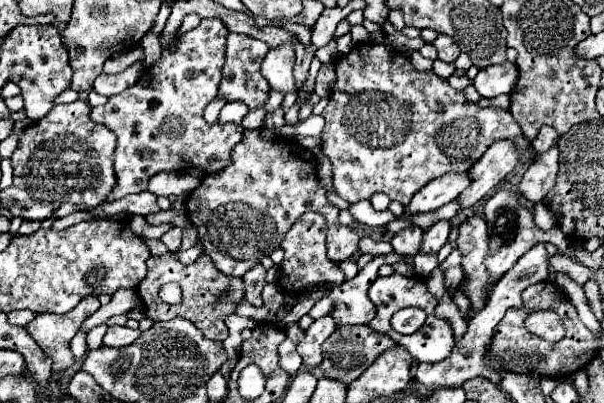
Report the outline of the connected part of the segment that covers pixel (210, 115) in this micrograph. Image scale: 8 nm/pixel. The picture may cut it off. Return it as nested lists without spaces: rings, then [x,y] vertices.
[[[215,97],[215,99],[205,107],[205,121],[207,121],[207,123],[215,123],[215,121],[217,121],[217,115],[219,115],[223,103],[225,103],[225,99]]]

